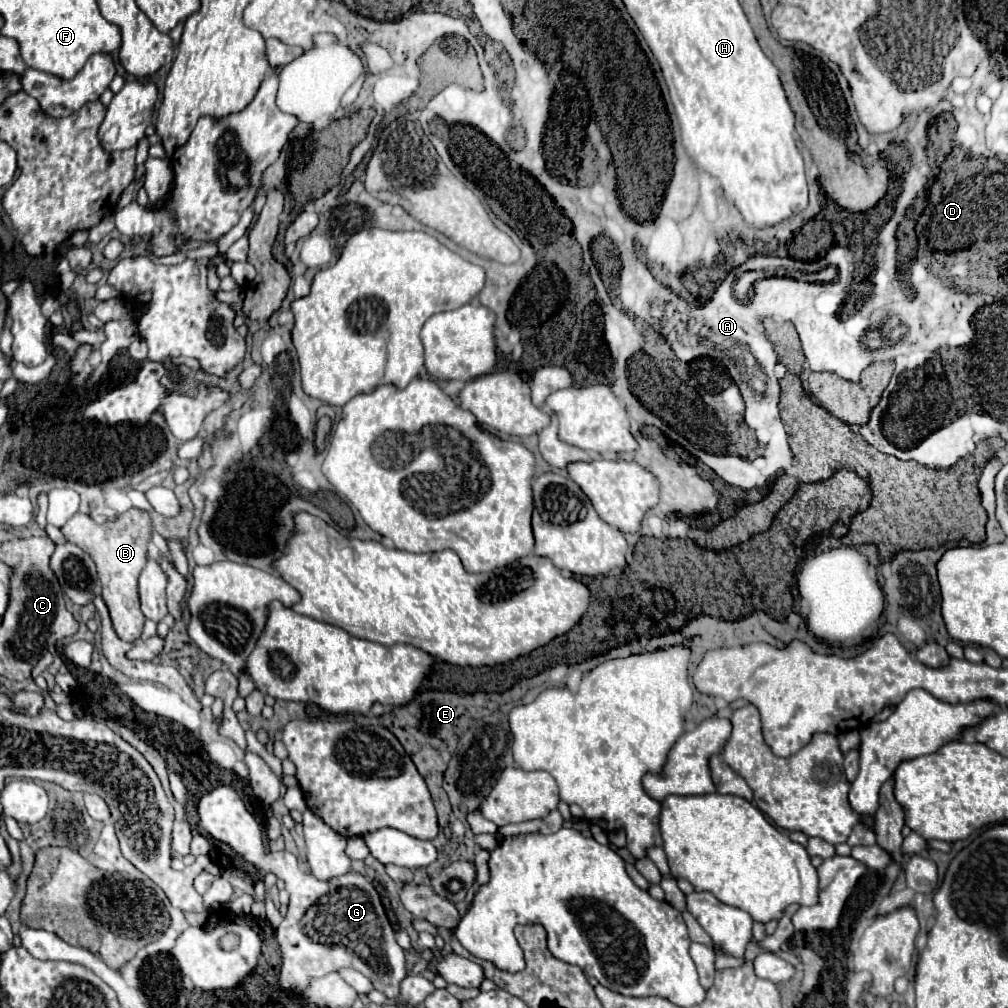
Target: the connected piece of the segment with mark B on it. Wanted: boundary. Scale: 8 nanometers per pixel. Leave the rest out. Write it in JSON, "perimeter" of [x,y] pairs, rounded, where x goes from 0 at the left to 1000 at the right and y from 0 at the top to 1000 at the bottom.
{"perimeter":[[[130,504],[124,510],[120,510],[114,518],[106,520],[94,520],[86,510],[74,510],[61,528],[70,540],[76,540],[80,546],[84,546],[92,558],[96,560],[96,569],[102,581],[102,595],[108,601],[112,623],[116,631],[124,637],[134,637],[144,619],[144,611],[138,603],[138,587],[136,587],[136,575],[140,565],[146,560],[146,540],[152,530],[150,512],[142,506]]]}

